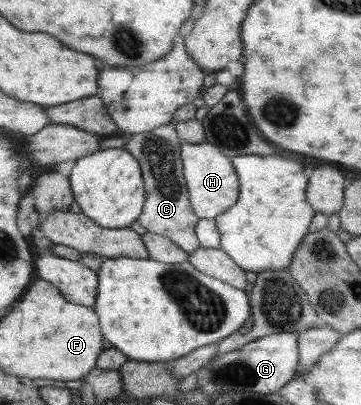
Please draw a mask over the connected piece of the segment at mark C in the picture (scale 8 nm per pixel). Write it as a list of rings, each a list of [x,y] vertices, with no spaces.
[[[174,123],[162,125],[153,129],[128,136],[125,147],[141,163],[147,198],[145,210],[138,221],[147,232],[164,235],[172,239],[178,247],[182,247],[188,255],[194,254],[200,247],[197,237],[197,226],[201,216],[194,212],[191,203],[189,186],[185,178],[182,157],[182,138]]]

